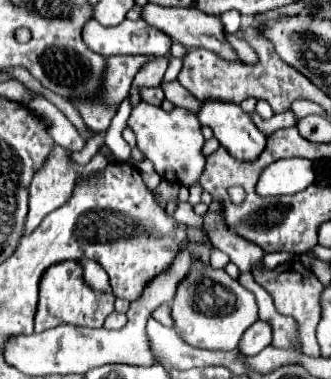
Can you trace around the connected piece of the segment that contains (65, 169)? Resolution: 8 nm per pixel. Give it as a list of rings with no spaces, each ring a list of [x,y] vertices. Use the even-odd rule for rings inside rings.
[[[55,144],[45,160],[45,164],[35,172],[33,176],[33,182],[31,182],[31,192],[29,192],[29,216],[27,216],[27,222],[25,222],[25,234],[33,232],[41,220],[53,212],[55,208],[59,208],[61,204],[65,204],[65,200],[71,196],[73,192],[73,184],[77,180],[77,176],[87,176],[91,172],[97,172],[99,168],[105,168],[107,164],[107,156],[103,150],[99,150],[89,164],[77,164],[75,160],[71,160],[71,150]]]

